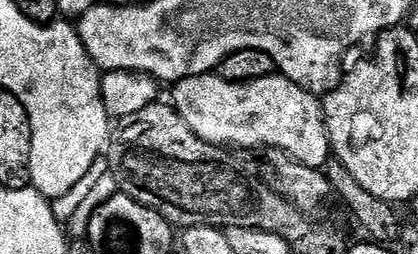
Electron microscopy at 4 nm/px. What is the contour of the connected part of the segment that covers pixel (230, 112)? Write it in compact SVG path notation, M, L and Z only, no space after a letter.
M215 73L195 75L181 79L173 91L176 91L171 99L174 110L190 125L192 132L207 143L225 149L277 147L302 165L319 168L330 158L321 100L279 73L249 83L231 83Z

